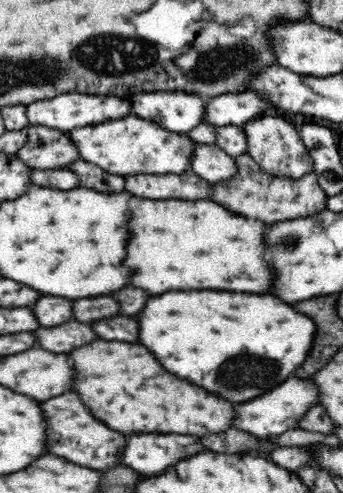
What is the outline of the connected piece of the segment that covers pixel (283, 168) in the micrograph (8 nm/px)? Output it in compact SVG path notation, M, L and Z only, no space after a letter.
M260 117L260 119L248 121L244 127L248 137L248 155L262 169L266 169L266 173L280 179L294 179L294 181L304 177L306 173L316 173L312 153L302 143L296 127L284 121L284 117Z

